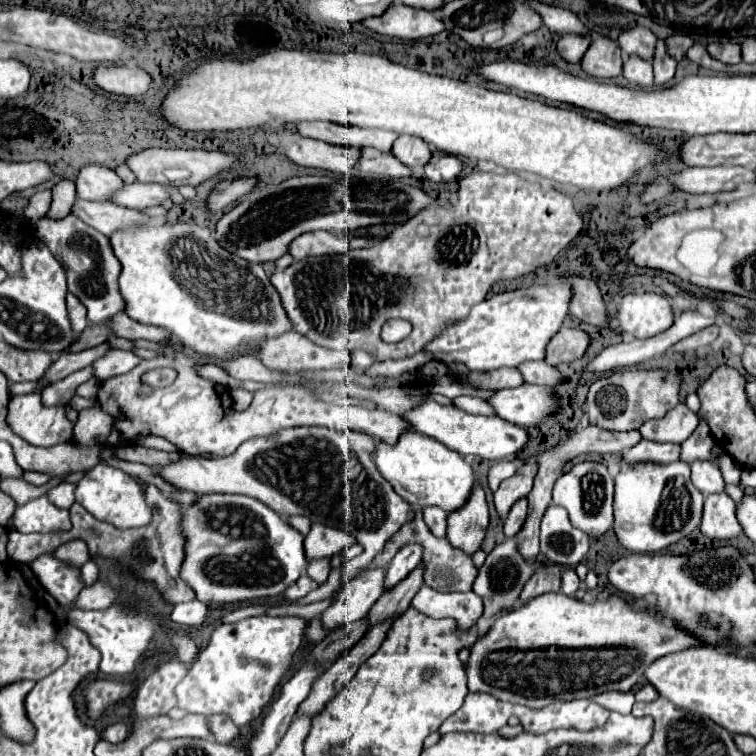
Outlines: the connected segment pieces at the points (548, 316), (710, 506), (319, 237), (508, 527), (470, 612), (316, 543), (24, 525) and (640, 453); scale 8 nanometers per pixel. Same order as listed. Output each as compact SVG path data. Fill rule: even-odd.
M569 282L557 284L535 284L531 288L501 292L475 304L467 320L447 328L439 338L427 344L435 360L439 362L461 362L469 370L495 370L503 366L519 366L527 360L543 360L549 340L561 328L569 314L569 300L573 290Z
M709 494L705 498L701 532L715 540L729 540L739 536L739 522L735 518L735 502L725 494Z
M325 230L307 232L299 238L295 238L289 246L289 254L295 260L301 260L311 254L345 254L349 250L349 242L345 236L329 234Z
M521 498L513 504L509 516L505 518L505 536L507 538L515 536L521 530L521 526L525 524L525 518L527 518L527 498Z
M421 586L411 598L411 608L429 618L451 618L461 630L475 626L481 618L483 604L475 592L437 592L429 586Z
M313 524L309 536L305 538L305 556L307 556L307 560L331 558L335 554L341 554L341 550L353 542L355 540L339 528Z
M43 494L37 500L17 506L15 510L15 528L23 534L29 532L67 532L71 530L69 510L53 506Z
M641 440L637 446L633 446L621 460L621 464L637 464L641 460L651 460L657 464L669 464L677 462L681 454L679 444L661 444L651 440Z

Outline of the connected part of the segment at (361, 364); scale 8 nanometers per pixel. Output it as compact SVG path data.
M353 352L353 354L351 354L351 364L353 364L353 366L357 366L357 368L367 370L373 362L375 362L375 360L373 360L367 352Z

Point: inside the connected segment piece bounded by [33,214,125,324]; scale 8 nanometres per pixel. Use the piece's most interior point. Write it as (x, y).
(92, 270)

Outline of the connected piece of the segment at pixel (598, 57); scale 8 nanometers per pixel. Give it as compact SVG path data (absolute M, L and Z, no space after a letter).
M599 36L591 42L581 60L583 70L593 78L615 78L621 74L621 48L607 36Z

